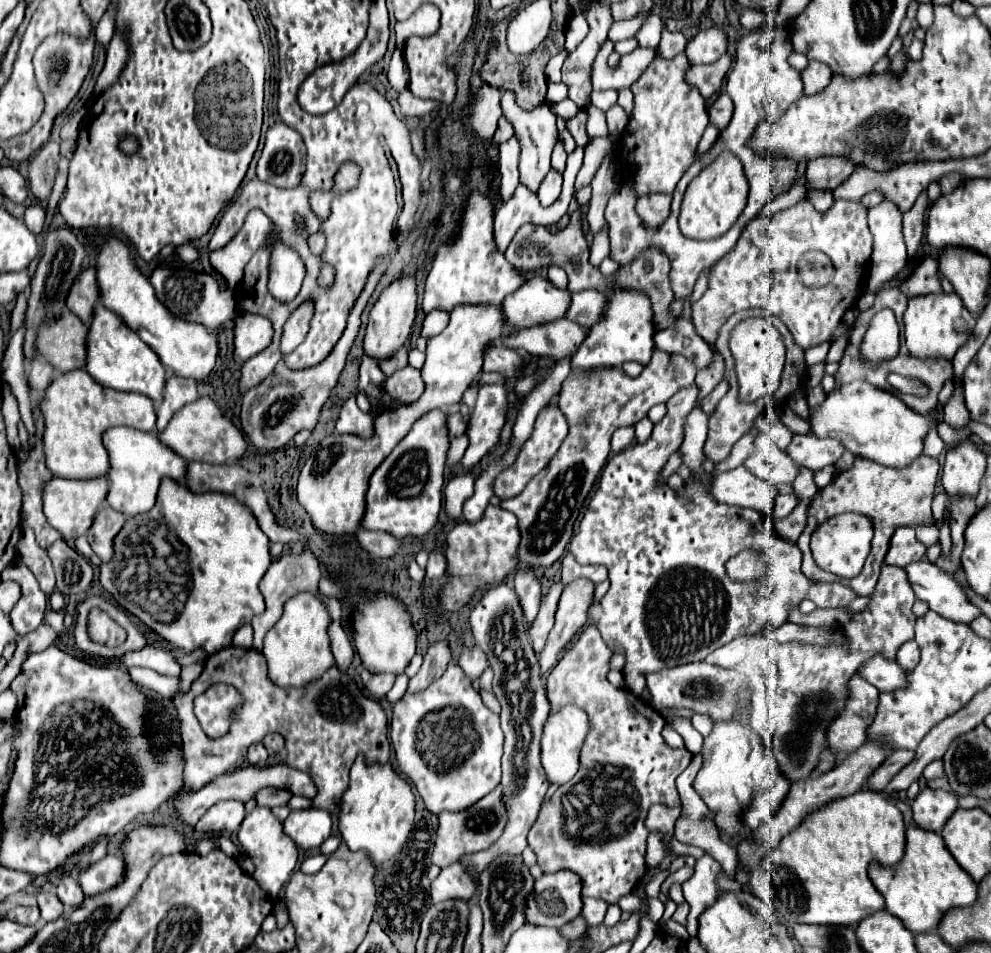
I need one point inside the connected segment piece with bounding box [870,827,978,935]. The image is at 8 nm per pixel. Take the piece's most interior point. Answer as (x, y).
(926, 883)

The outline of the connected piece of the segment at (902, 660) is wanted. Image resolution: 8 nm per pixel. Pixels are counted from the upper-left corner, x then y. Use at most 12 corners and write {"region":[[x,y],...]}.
{"region":[[914,641],[904,643],[896,661],[904,671],[914,669],[920,649]]}

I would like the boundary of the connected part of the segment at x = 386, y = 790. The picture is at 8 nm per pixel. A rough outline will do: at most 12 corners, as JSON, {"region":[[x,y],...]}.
{"region":[[358,757],[342,839],[380,865],[404,847],[416,799],[390,765]]}

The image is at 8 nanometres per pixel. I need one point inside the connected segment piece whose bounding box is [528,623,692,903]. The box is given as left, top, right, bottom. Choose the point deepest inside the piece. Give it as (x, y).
(594, 825)

